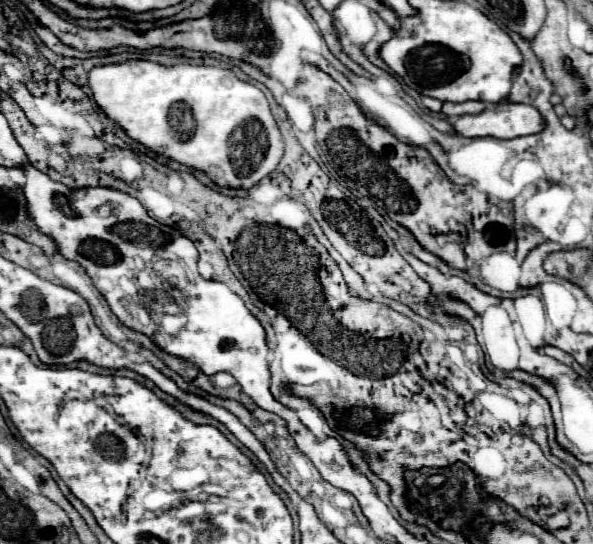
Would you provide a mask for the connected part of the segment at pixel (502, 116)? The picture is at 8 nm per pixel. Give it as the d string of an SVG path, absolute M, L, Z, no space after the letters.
M503 100L495 110L483 110L481 114L467 114L449 118L457 134L467 138L495 136L495 138L519 138L525 134L537 134L543 130L543 116L535 106L513 104Z

